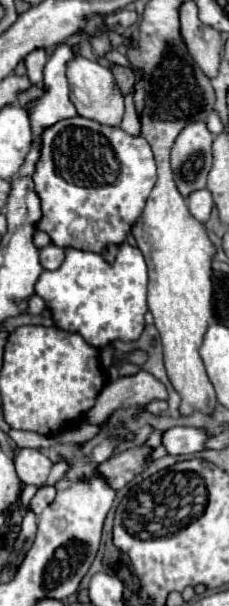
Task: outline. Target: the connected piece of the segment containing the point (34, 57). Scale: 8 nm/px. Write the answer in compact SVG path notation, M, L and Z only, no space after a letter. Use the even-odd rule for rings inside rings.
M36 48L34 52L30 52L24 58L24 64L26 64L26 70L28 70L28 78L30 78L30 82L34 86L42 86L42 70L44 70L46 60L48 60L48 54L42 48Z

